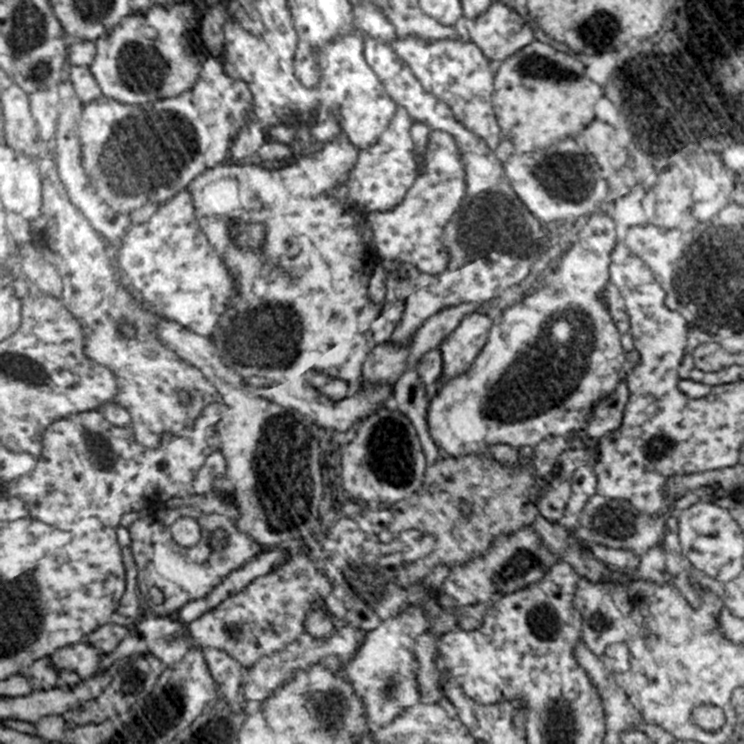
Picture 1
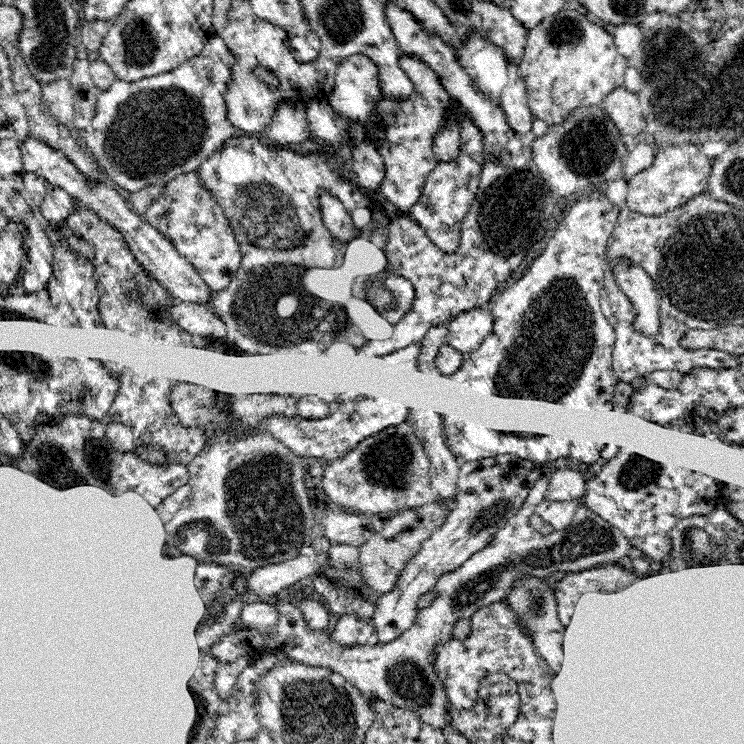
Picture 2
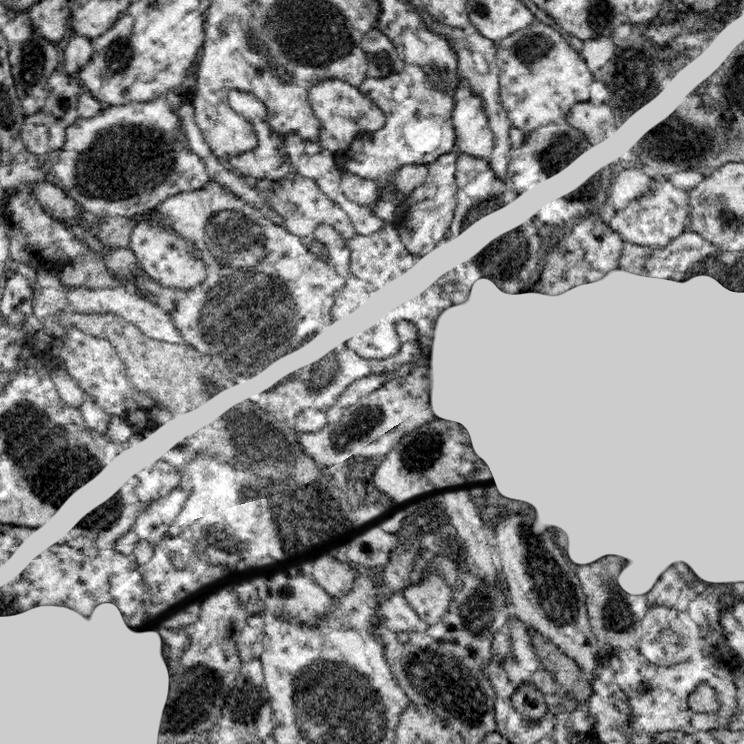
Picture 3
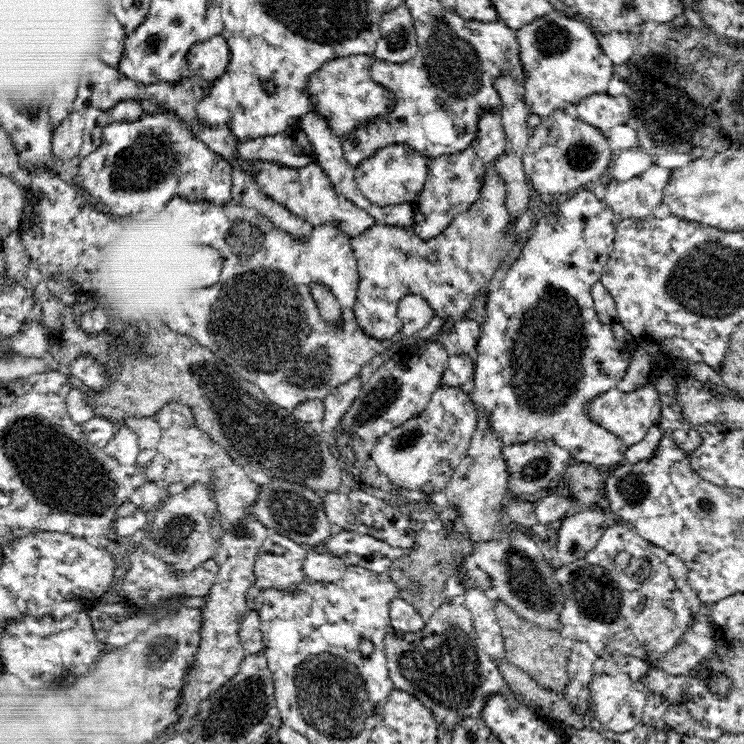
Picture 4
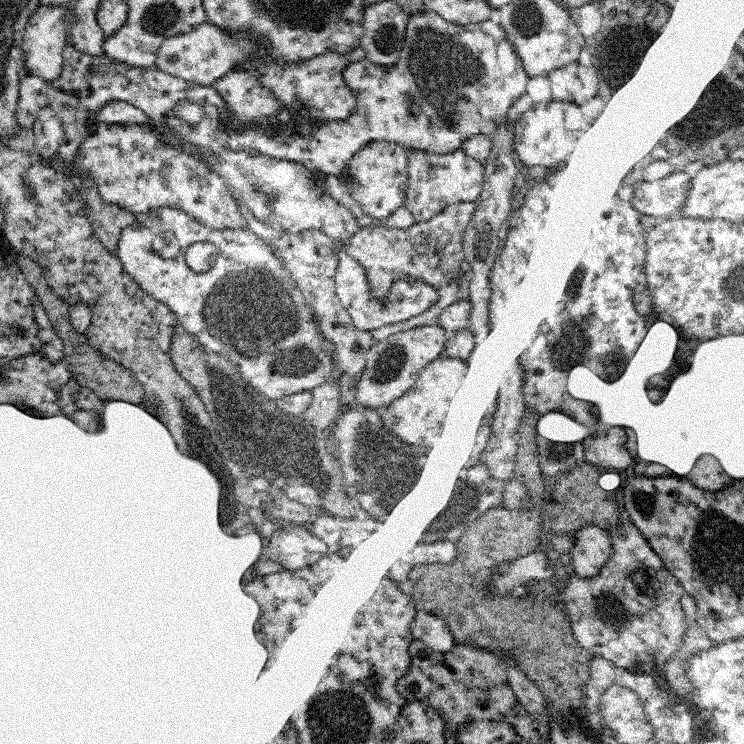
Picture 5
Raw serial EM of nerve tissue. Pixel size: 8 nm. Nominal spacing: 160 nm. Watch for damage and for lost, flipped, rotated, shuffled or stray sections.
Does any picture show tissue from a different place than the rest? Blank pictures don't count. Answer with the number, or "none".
none

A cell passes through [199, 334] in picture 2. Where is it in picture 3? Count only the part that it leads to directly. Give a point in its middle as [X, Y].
[151, 321]

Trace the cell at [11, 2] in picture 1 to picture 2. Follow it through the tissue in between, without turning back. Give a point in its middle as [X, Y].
[47, 43]

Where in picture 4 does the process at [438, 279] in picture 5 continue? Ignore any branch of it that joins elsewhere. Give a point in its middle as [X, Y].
[449, 272]

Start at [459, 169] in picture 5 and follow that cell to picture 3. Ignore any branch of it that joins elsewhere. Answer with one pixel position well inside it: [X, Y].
[424, 218]

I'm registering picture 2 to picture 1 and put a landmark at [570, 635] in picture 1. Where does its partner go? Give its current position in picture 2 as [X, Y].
[550, 635]

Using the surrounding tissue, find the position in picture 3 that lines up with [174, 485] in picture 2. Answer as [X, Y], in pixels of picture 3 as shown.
[179, 483]

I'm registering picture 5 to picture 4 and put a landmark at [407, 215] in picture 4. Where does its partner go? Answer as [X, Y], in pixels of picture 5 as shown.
[399, 210]

